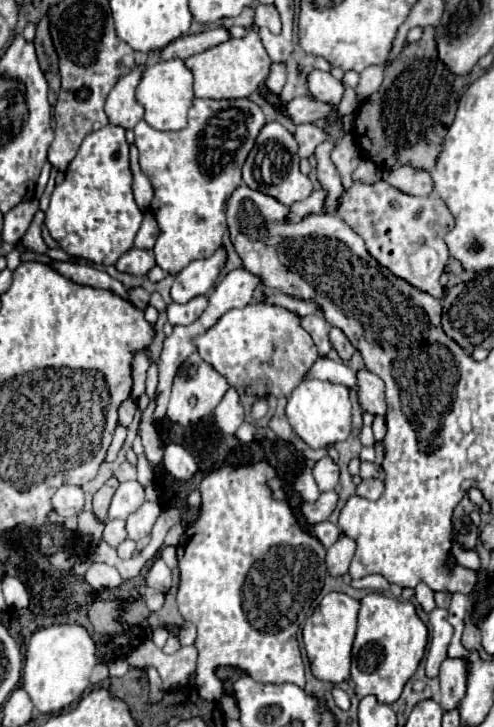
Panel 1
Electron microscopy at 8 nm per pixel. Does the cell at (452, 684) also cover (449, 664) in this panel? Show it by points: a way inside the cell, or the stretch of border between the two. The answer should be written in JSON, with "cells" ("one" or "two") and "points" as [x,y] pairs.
{"cells":"one","points":[[449,674]]}

